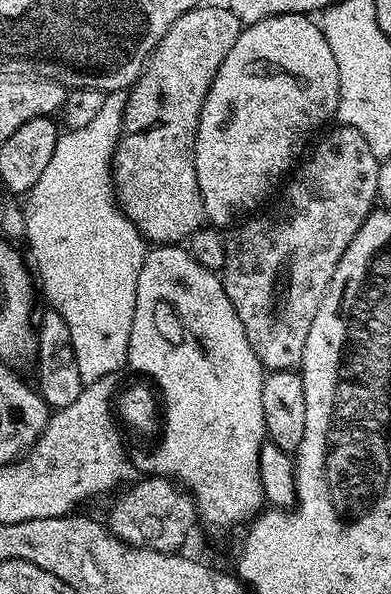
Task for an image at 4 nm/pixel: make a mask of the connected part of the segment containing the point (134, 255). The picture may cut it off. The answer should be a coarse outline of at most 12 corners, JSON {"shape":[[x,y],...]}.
{"shape":[[127,91],[25,196],[84,385],[124,370],[149,244],[115,198]]}

